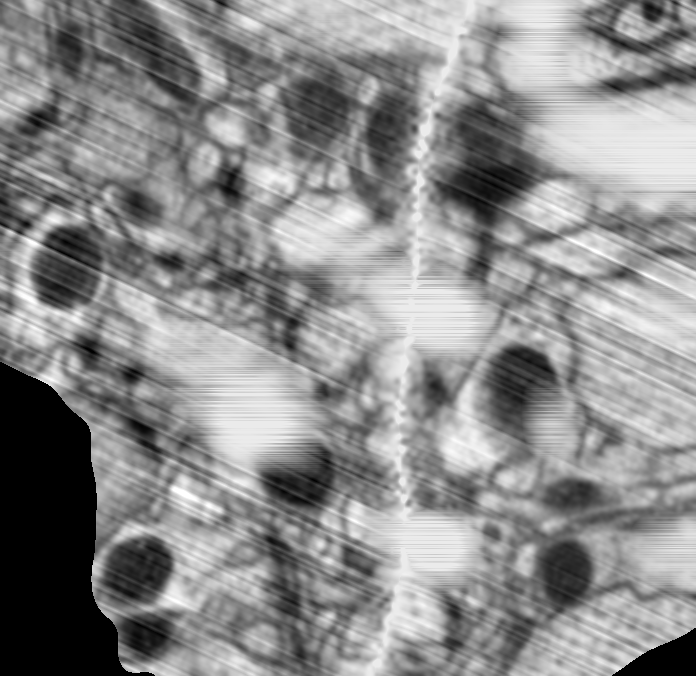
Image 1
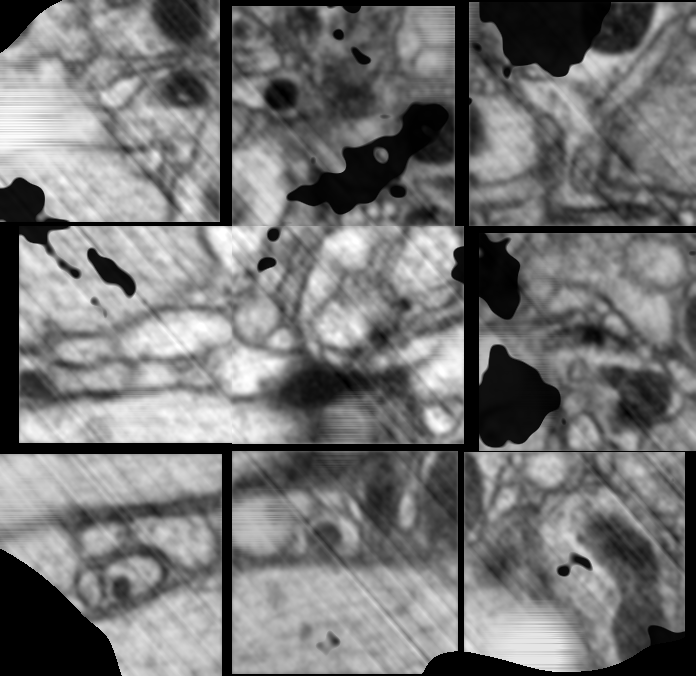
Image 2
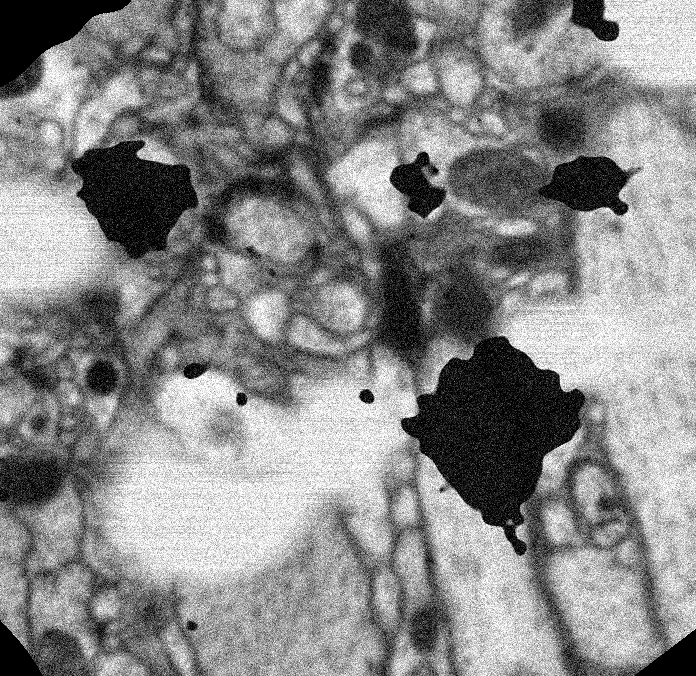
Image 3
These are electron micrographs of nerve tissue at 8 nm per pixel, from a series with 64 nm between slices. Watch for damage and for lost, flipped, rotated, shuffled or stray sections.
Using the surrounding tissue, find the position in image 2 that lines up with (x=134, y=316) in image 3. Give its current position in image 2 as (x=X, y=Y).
(x=340, y=131)

